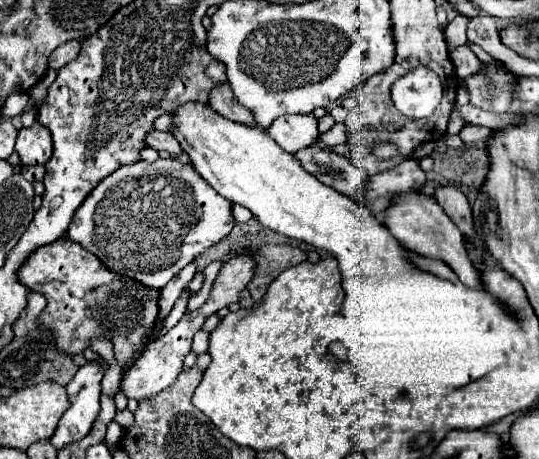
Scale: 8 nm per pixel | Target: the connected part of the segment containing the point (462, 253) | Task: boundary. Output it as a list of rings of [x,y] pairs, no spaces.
[[[408,194],[408,198],[394,198],[394,204],[386,210],[384,224],[388,230],[398,238],[404,246],[408,246],[412,252],[418,252],[420,256],[434,258],[446,262],[468,288],[480,288],[484,286],[480,282],[480,272],[476,270],[476,264],[472,262],[464,234],[458,230],[458,226],[446,216],[446,212],[438,206],[438,202],[424,194]]]

